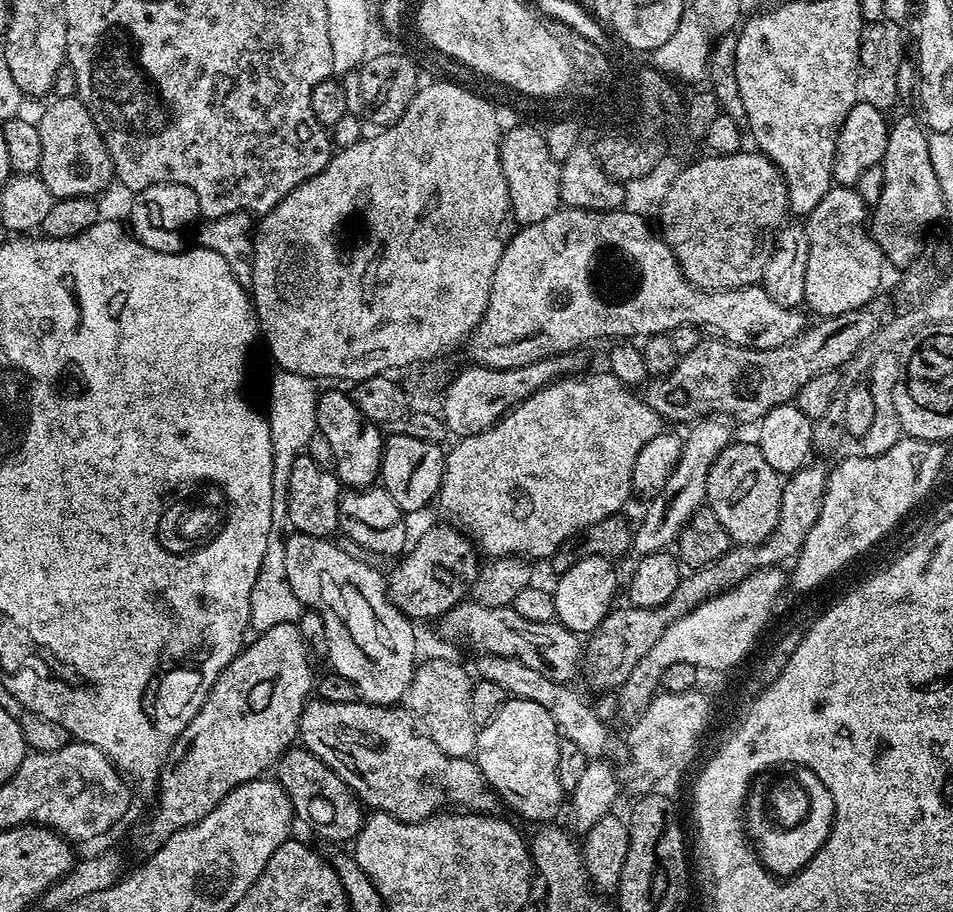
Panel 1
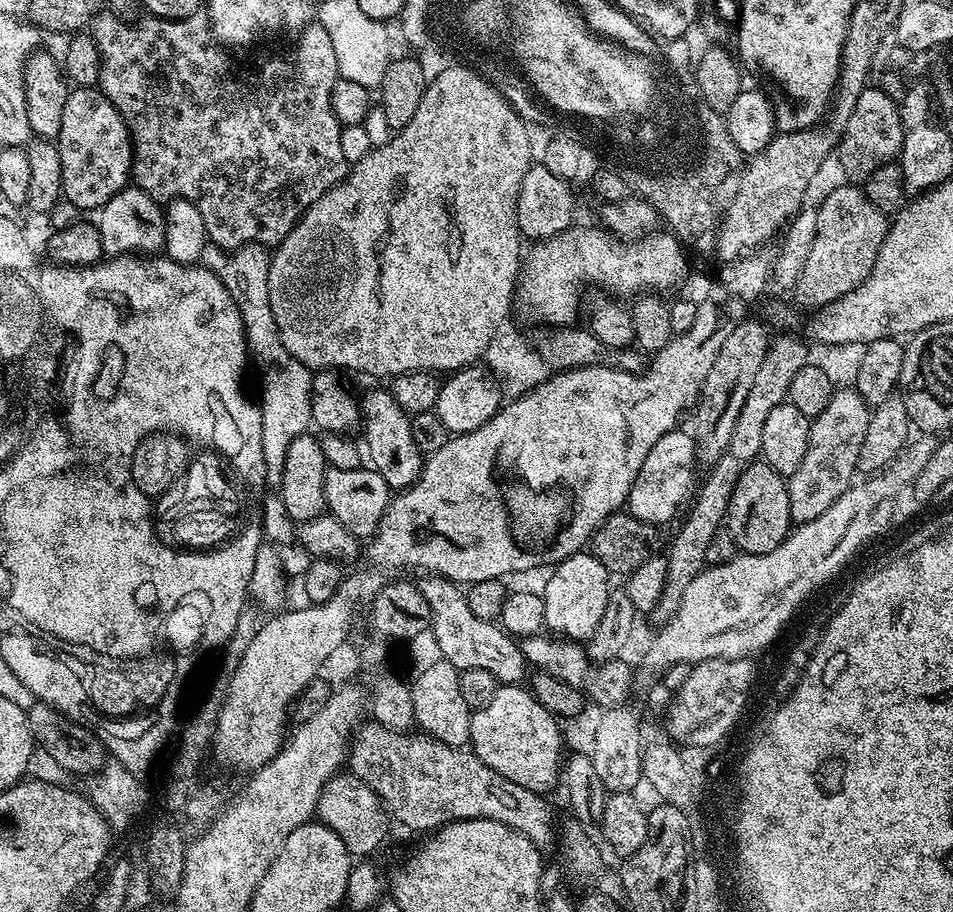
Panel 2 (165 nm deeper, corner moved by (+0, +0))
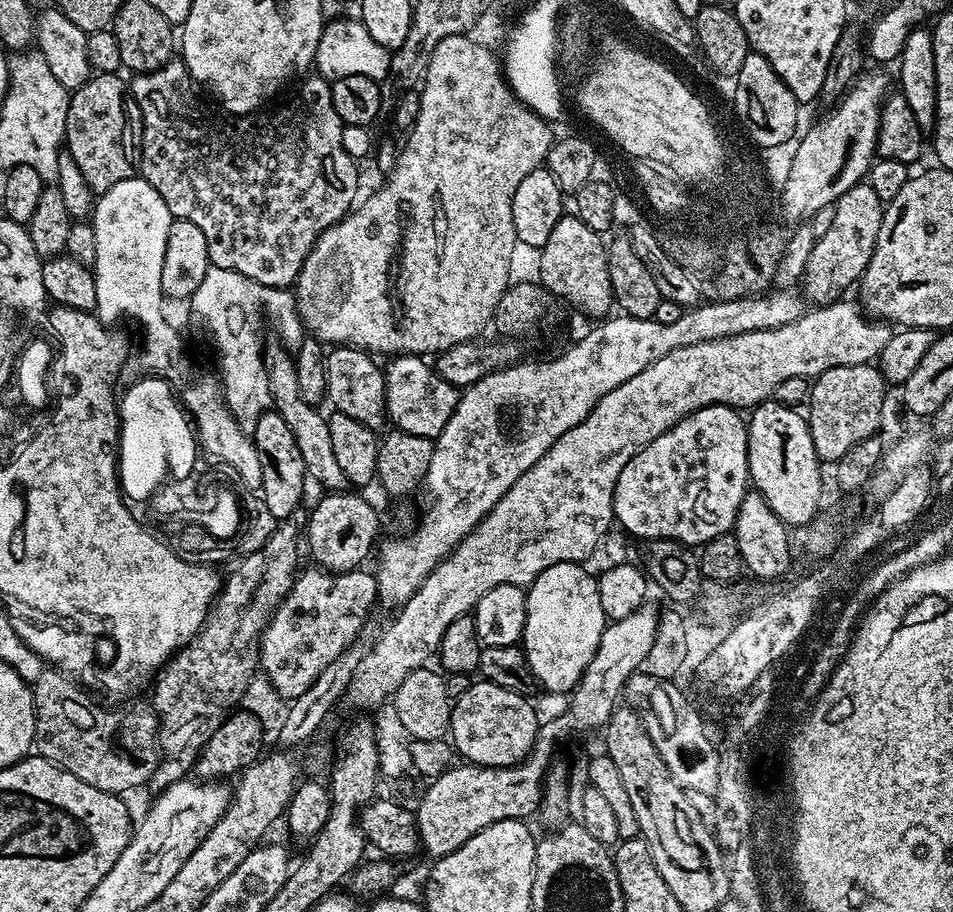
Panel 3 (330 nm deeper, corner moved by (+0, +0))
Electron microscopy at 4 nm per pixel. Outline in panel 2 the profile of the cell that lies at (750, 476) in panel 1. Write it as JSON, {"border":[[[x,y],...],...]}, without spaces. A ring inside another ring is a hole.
{"border":[[[762,460],[749,464],[730,498],[726,527],[737,547],[747,555],[769,553],[780,545],[791,531],[787,481]]]}

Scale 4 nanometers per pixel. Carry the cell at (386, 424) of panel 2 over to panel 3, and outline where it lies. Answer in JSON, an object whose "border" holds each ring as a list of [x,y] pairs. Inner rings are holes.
{"border":[[[350,344],[332,346],[324,357],[326,370],[326,400],[335,411],[349,415],[373,430],[380,430],[386,424],[386,386],[384,385],[385,369],[375,364],[373,357],[363,348],[354,348]]]}

